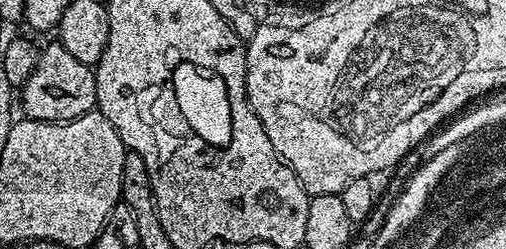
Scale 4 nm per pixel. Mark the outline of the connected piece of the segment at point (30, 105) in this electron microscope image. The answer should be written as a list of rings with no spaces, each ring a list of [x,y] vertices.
[[[52,42],[46,48],[40,49],[37,65],[27,78],[27,82],[20,85],[21,108],[30,120],[46,120],[49,124],[56,124],[67,120],[74,120],[83,114],[94,111],[97,107],[97,83],[95,71],[90,65],[79,62],[67,54],[67,50],[59,42]]]

